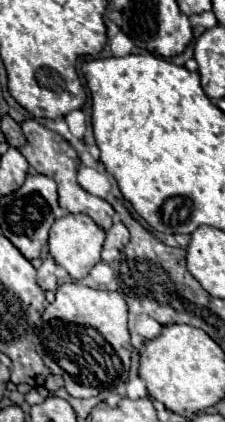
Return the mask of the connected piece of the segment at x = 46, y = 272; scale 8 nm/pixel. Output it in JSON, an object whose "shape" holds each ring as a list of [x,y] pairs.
{"shape":[[[46,259],[44,263],[42,263],[42,267],[38,269],[38,285],[44,289],[44,291],[56,291],[56,275],[54,275],[54,269],[56,269],[56,263],[54,263],[54,259]]]}

